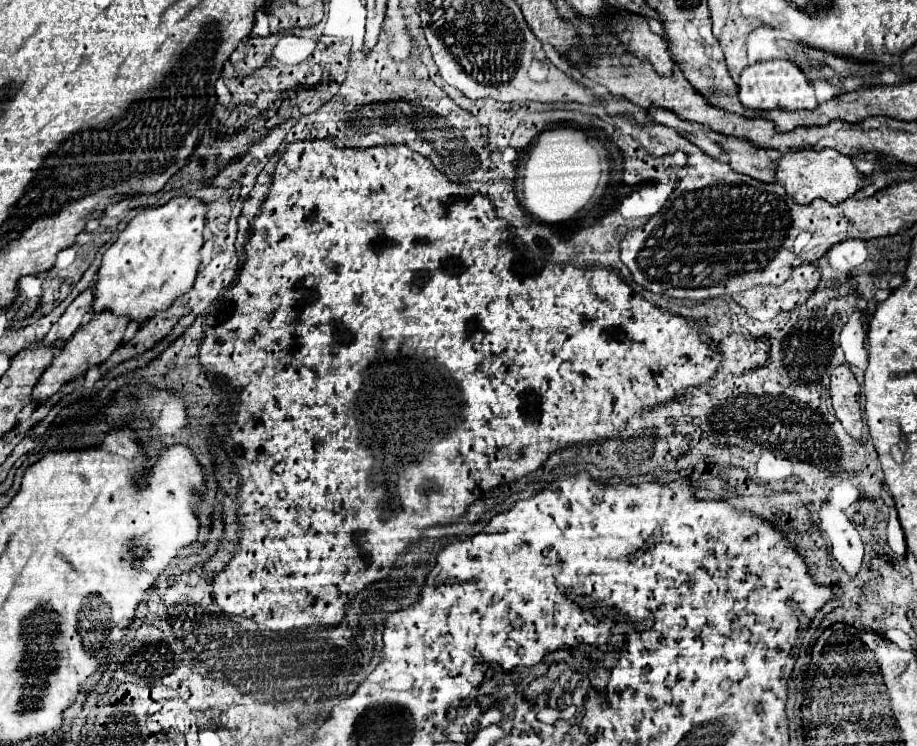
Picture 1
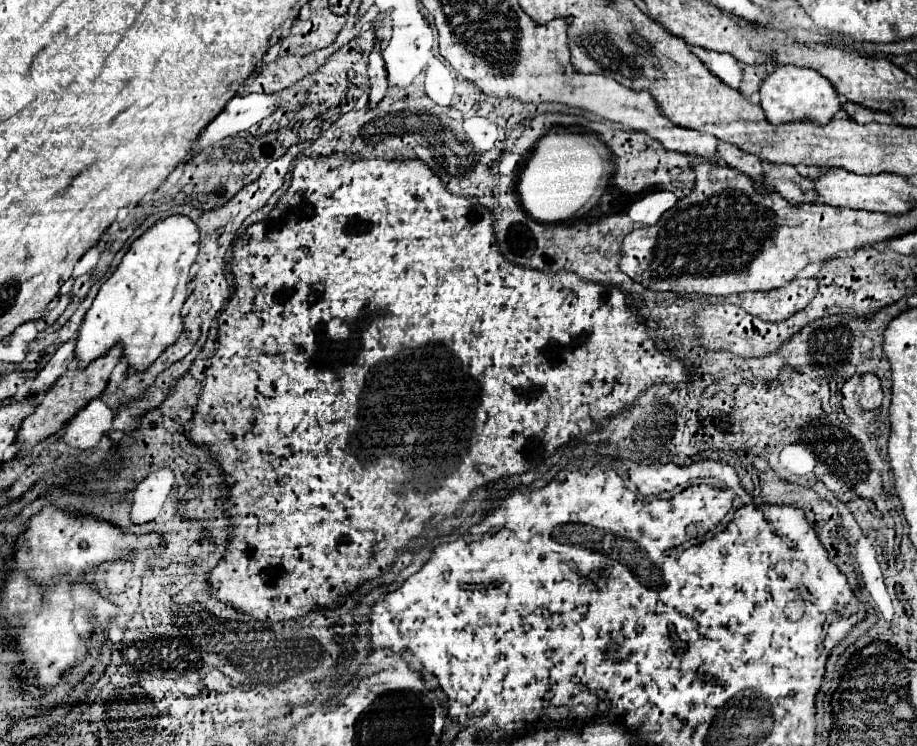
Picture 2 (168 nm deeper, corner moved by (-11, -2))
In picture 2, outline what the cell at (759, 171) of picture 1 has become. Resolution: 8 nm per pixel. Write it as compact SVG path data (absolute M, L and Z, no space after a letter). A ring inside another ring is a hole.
M767 164L765 182L767 186L775 188L787 202L793 204L805 204L805 202L817 202L819 194L815 194L815 184L795 170L795 166L789 164Z

